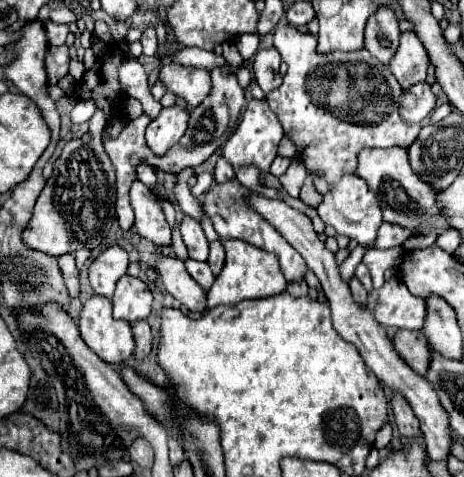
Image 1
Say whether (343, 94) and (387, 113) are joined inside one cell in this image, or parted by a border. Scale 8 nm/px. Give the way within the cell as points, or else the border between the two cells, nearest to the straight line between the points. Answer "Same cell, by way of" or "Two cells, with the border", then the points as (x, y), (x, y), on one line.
Same cell, by way of (364, 102)

